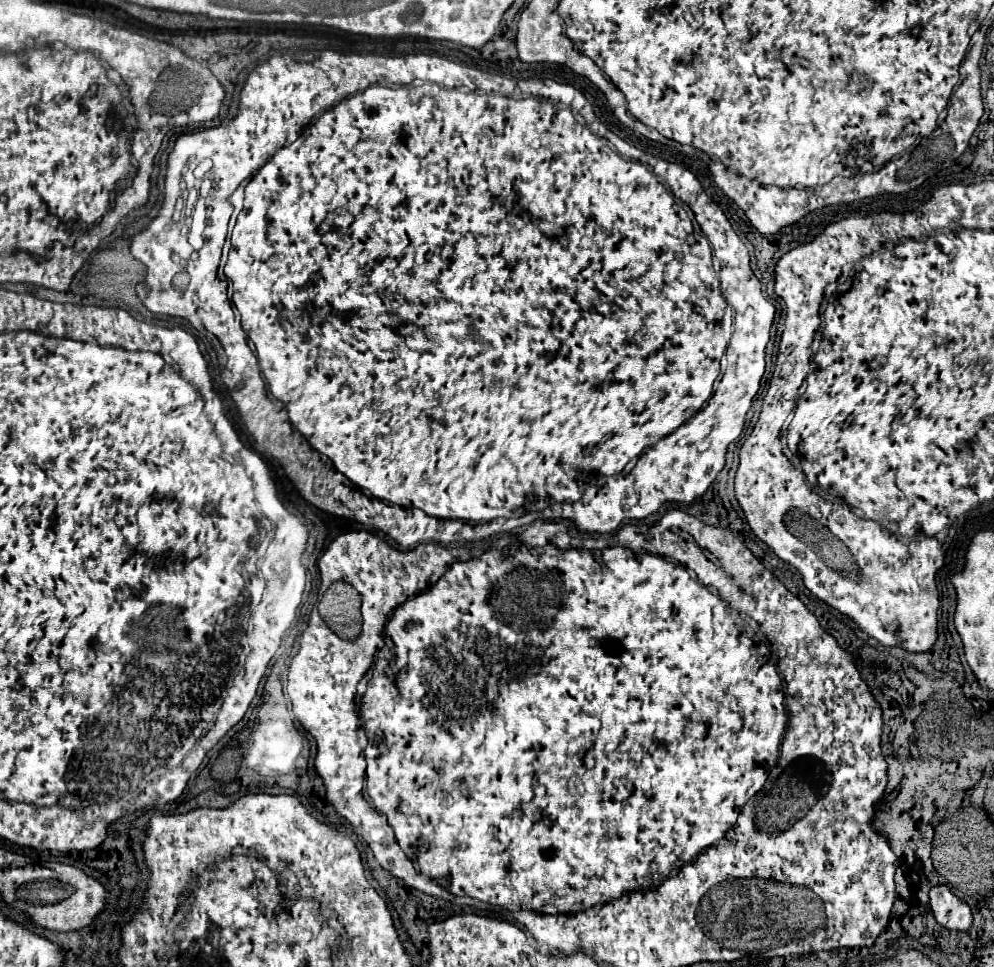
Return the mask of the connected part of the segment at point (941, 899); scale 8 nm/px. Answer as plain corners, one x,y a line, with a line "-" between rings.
935,885
929,891
929,905
935,921
951,931
967,931
971,927
971,909
947,885

